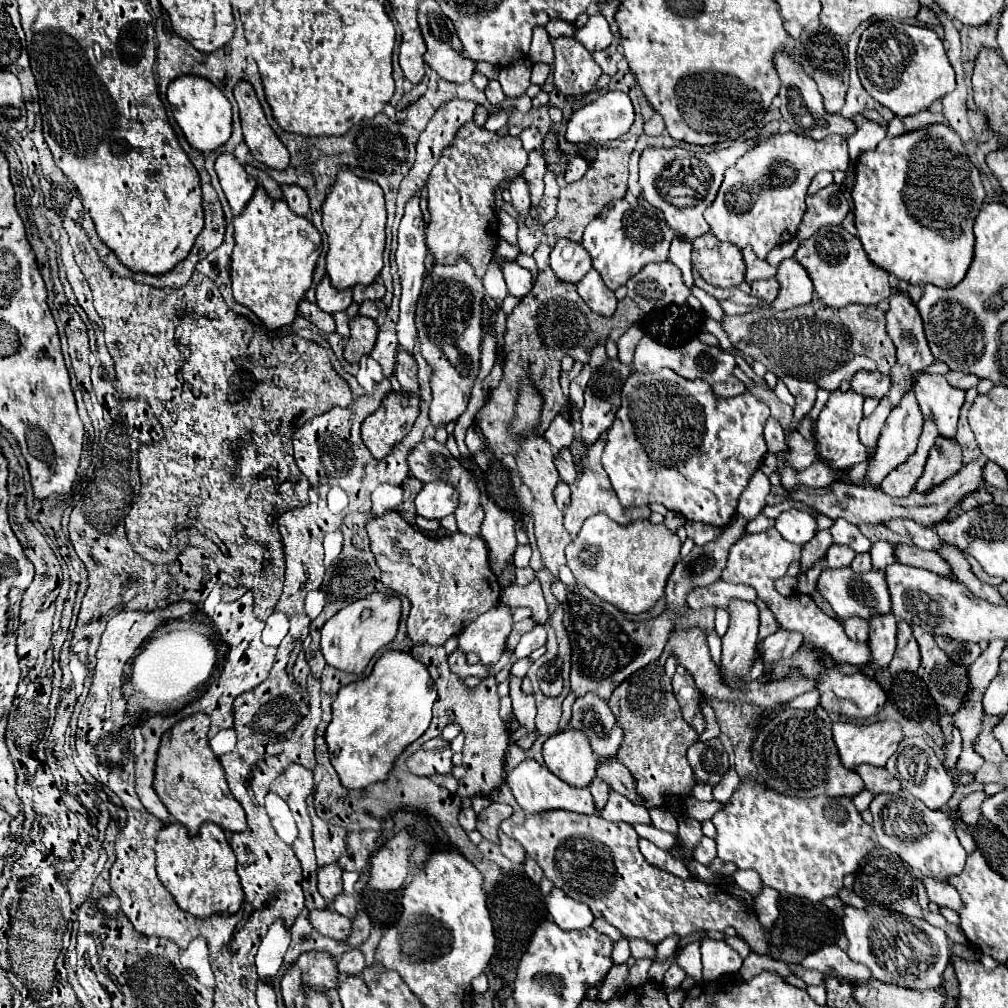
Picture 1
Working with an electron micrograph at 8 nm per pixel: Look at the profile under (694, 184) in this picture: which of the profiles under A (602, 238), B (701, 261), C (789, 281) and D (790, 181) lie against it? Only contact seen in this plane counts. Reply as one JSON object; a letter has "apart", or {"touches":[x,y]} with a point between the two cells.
{"A":{"touches":[665,219]},"B":{"touches":[700,235]},"C":"apart","D":{"touches":[718,189]}}

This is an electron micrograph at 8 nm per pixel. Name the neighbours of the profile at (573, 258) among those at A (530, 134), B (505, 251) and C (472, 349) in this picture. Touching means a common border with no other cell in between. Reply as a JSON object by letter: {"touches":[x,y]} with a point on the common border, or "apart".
{"A":"apart","B":"apart","C":"apart"}

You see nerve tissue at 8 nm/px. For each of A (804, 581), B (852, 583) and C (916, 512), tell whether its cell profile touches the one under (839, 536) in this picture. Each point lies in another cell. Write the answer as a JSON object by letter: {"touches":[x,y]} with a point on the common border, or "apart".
{"A":"apart","B":"apart","C":{"touches":[847,521]}}

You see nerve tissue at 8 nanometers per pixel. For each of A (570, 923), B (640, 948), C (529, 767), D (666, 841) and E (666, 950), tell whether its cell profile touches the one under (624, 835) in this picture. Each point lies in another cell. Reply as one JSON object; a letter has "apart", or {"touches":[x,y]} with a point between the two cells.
{"A":{"touches":[576,900]},"B":{"touches":[644,940]},"C":{"touches":[562,809]},"D":{"touches":[636,831]},"E":{"touches":[670,935]}}

